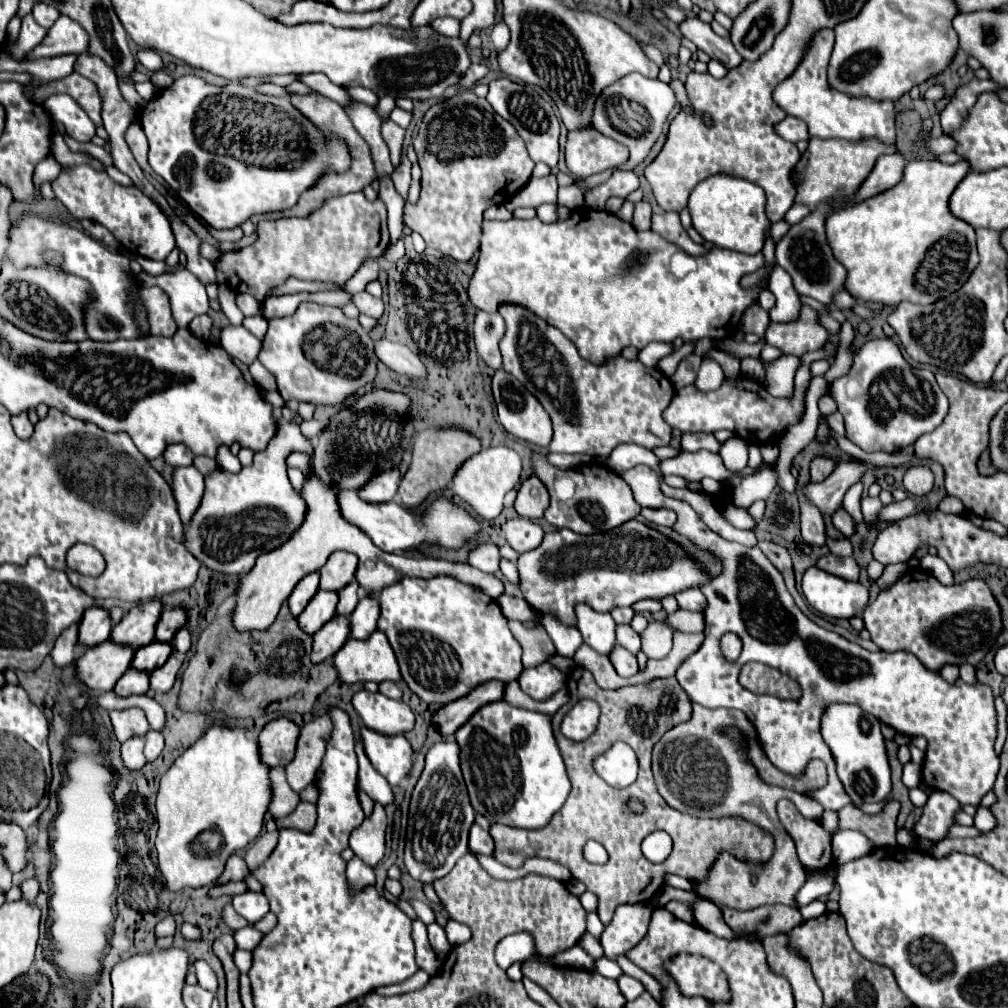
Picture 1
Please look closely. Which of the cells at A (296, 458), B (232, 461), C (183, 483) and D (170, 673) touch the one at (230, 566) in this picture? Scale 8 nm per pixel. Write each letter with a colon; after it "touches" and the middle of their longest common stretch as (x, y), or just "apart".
A: touches (295, 451)
B: touches (229, 471)
C: touches (199, 503)
D: apart

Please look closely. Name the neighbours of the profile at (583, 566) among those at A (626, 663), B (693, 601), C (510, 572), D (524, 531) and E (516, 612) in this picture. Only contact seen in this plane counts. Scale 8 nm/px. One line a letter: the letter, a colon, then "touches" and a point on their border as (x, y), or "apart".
A: apart
B: touches (685, 589)
C: touches (518, 573)
D: touches (537, 545)
E: touches (528, 602)

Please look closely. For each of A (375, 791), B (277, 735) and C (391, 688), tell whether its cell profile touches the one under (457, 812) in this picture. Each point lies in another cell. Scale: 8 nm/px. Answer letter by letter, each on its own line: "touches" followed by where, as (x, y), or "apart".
A: apart
B: apart
C: apart

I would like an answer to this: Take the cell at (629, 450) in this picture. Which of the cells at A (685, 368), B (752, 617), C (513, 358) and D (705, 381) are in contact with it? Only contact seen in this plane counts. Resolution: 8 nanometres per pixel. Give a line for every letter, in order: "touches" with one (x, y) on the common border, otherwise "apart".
A: apart
B: touches (645, 466)
C: touches (631, 442)
D: apart

